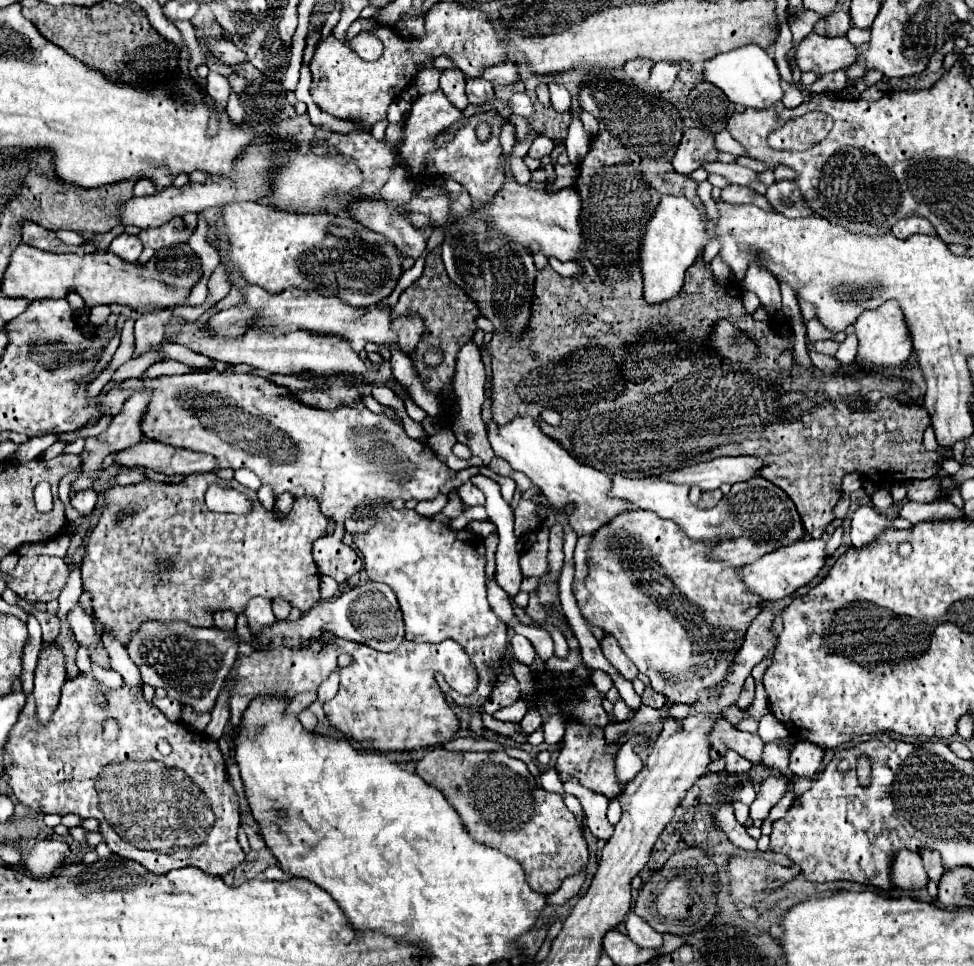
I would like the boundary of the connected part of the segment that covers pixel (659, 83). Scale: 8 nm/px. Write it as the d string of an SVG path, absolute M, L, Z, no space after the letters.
M656 62L652 66L652 72L650 72L650 78L646 82L646 92L652 94L652 96L658 96L662 94L664 90L670 90L674 80L676 80L676 74L678 74L678 64L672 64L672 62Z

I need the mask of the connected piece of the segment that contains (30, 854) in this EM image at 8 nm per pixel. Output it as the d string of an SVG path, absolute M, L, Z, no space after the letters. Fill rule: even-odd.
M38 840L22 858L24 870L34 876L42 878L48 874L56 874L66 860L66 854L70 852L66 842L56 842L56 840Z

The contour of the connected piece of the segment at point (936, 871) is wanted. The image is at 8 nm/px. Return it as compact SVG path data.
M922 850L920 856L922 856L922 860L924 860L924 866L926 866L926 872L928 872L930 880L932 880L934 884L940 884L940 878L942 878L942 874L944 874L944 868L942 868L942 864L940 864L940 854L938 854L938 852Z

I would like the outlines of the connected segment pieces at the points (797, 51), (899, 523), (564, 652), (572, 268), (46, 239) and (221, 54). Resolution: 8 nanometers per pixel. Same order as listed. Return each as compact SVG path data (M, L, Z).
M810 32L798 44L792 44L790 62L800 68L800 72L814 72L818 76L834 70L844 70L856 60L856 48L846 38L824 38Z
M860 506L856 508L856 512L852 514L852 524L850 524L850 538L854 546L864 546L872 540L876 540L876 536L888 528L894 526L896 529L911 529L912 524L908 520L902 518L894 518L888 520L886 516L878 514L874 508L870 506Z
M554 630L550 636L552 636L552 640L554 640L554 656L558 656L560 660L566 660L570 648L568 648L568 642L566 642L564 634L562 634L560 630Z
M552 258L552 260L548 260L548 262L550 262L550 266L552 266L558 274L562 274L562 276L566 276L566 278L580 276L580 270L578 270L576 264L562 264L562 262L556 262L556 258Z
M24 222L22 242L28 246L34 246L38 250L46 250L46 252L82 252L82 246L64 244L56 238L54 232L46 230L34 222Z
M210 40L208 48L214 52L214 56L218 56L224 64L236 68L236 66L244 66L248 60L244 56L244 52L240 52L240 48L236 48L232 42L228 40Z

